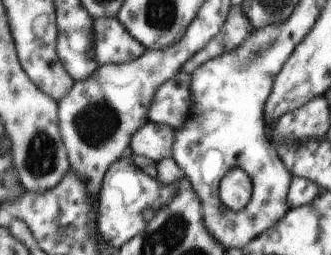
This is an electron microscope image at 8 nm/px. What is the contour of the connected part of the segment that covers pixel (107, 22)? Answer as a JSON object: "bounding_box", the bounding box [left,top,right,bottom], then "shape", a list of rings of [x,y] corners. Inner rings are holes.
{"bounding_box":[94,16,146,66],"shape":[[[113,16],[94,18],[94,54],[99,66],[128,63],[146,49]]]}

